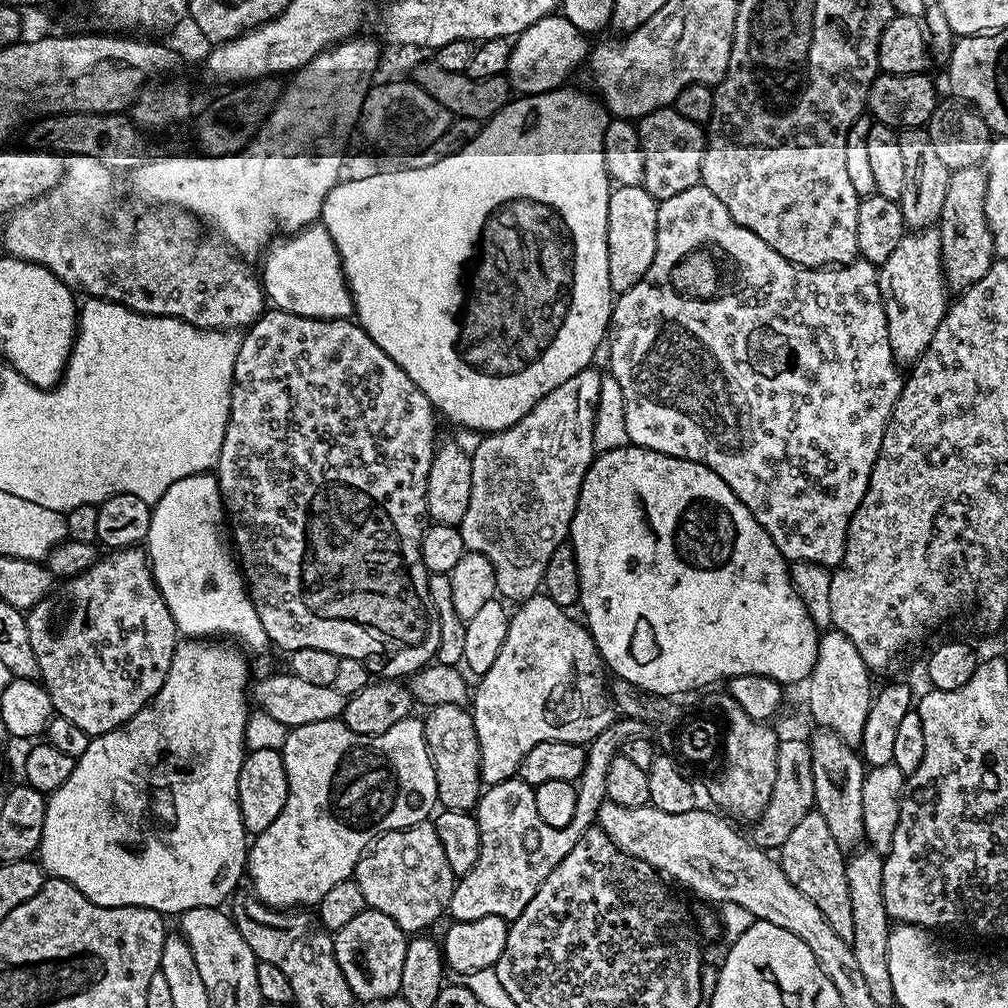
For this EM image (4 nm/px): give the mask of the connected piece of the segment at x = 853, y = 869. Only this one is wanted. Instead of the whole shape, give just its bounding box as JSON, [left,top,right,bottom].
[846,846,896,1006]

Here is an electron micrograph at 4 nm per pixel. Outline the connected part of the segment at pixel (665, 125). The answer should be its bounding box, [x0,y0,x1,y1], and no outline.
[638,107,706,201]

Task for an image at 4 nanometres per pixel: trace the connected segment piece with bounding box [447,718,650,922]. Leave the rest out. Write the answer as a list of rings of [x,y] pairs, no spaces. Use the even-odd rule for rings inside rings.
[[[617,718],[613,720],[609,728],[602,730],[602,734],[598,734],[598,738],[594,738],[592,743],[587,745],[588,761],[584,767],[584,773],[576,784],[578,806],[574,810],[574,818],[570,818],[570,826],[561,828],[546,826],[546,822],[538,818],[538,806],[534,806],[533,785],[527,784],[522,779],[503,780],[485,787],[474,809],[480,831],[478,862],[474,862],[474,866],[470,866],[468,873],[462,877],[462,882],[457,883],[448,903],[447,915],[452,916],[453,921],[461,920],[462,922],[474,922],[474,918],[490,918],[491,916],[497,916],[509,922],[517,920],[522,910],[526,910],[530,898],[538,894],[538,886],[542,886],[542,882],[546,882],[546,878],[555,870],[558,862],[562,862],[562,858],[566,858],[566,854],[574,850],[574,842],[582,838],[584,831],[593,827],[598,810],[606,802],[606,770],[610,770],[613,756],[623,749],[626,742],[630,742],[630,738],[648,736],[649,732],[650,728],[647,724],[637,720]]]

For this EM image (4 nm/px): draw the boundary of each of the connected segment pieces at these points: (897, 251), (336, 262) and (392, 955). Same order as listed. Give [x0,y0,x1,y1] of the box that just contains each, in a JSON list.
[[879,227,950,366],[262,222,353,320],[332,907,409,1001]]

